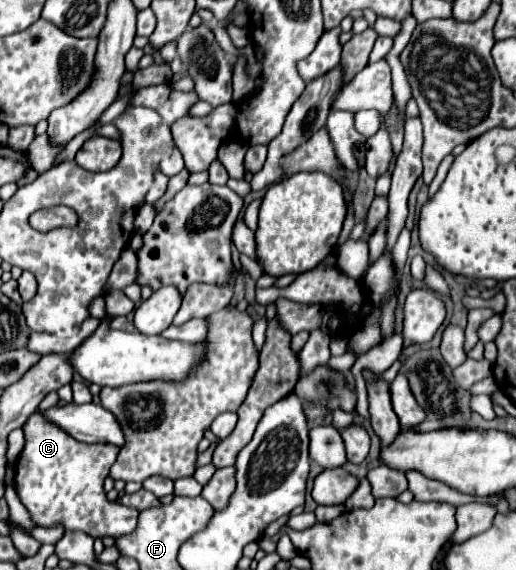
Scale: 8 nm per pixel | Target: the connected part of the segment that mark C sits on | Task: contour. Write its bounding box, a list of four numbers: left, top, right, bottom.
[16,411,138,539]

